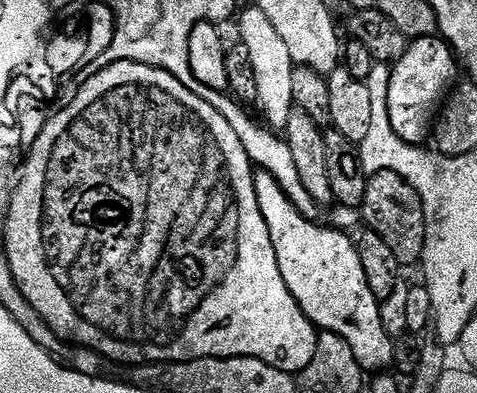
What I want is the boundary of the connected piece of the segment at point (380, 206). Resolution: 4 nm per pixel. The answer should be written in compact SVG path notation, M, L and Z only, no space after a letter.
M381 171L367 177L367 190L361 217L366 228L372 233L381 235L385 244L397 255L400 266L418 266L423 260L423 248L425 247L425 211L421 207L421 195L409 187L401 175L393 171Z

